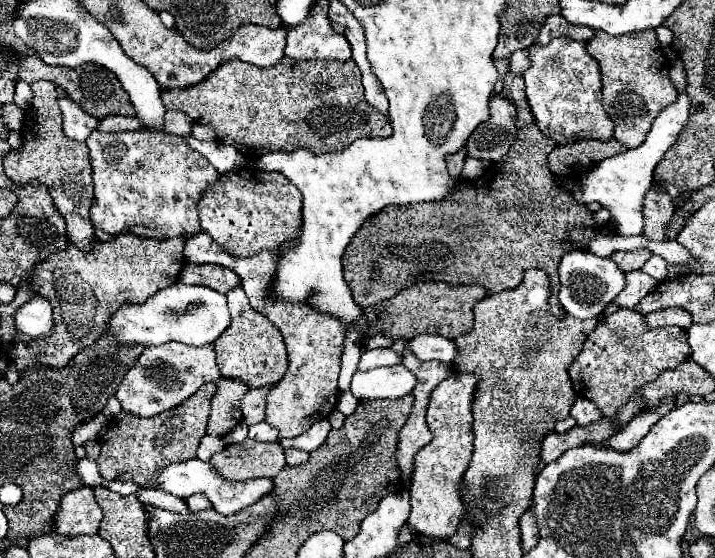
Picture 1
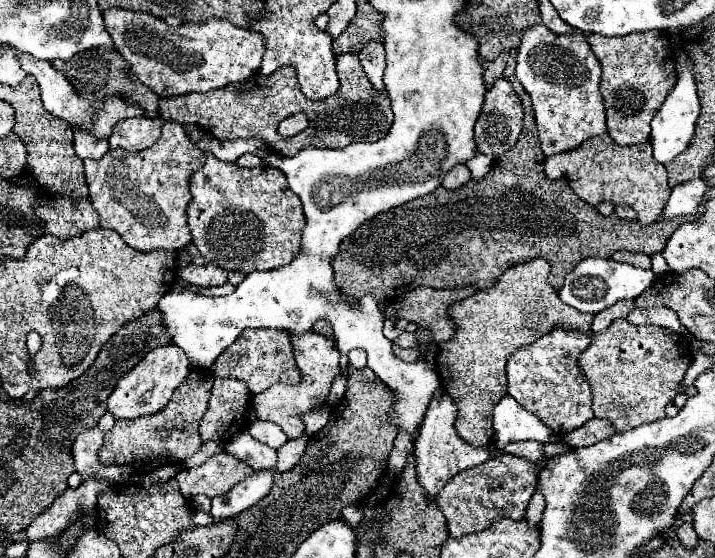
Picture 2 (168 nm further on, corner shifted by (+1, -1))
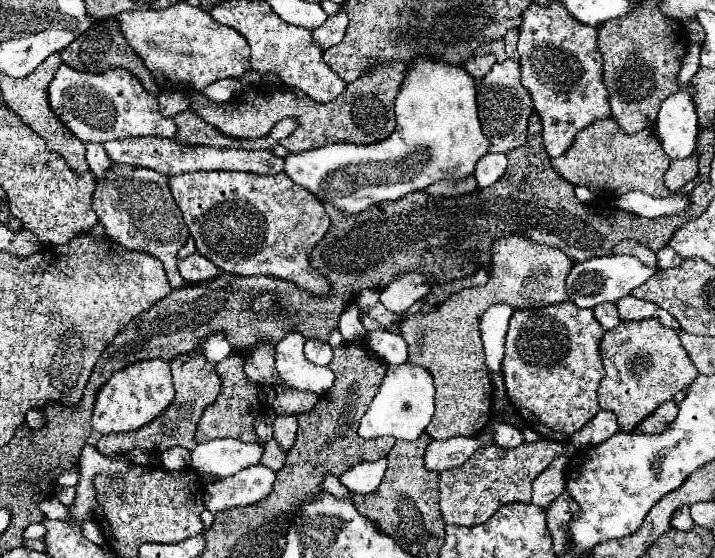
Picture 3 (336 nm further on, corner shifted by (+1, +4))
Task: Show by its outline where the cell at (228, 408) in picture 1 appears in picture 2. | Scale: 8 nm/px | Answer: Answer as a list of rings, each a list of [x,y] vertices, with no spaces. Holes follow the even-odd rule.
[[[216,378],[208,410],[200,422],[200,438],[224,440],[230,432],[246,430],[246,408],[250,408],[252,392],[242,380]]]

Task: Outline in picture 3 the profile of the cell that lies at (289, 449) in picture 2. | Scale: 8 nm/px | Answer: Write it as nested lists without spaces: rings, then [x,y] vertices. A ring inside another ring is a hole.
[[[268,441],[264,447],[266,447],[266,451],[264,451],[264,457],[260,463],[274,471],[280,471],[280,467],[284,467],[284,459],[286,459],[288,451],[284,451],[280,447],[280,443],[276,443],[276,441]]]

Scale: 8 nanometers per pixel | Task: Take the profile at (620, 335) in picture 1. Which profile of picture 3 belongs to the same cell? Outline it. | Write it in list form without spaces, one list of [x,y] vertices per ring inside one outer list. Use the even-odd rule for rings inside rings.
[[[648,317],[642,321],[622,321],[612,331],[606,331],[600,341],[600,353],[602,353],[602,365],[606,371],[606,375],[598,387],[600,407],[616,413],[620,429],[628,431],[628,433],[634,431],[640,425],[640,421],[644,421],[646,415],[652,415],[652,411],[656,411],[662,403],[674,399],[674,395],[678,391],[682,391],[686,385],[690,385],[698,375],[698,369],[690,361],[684,347],[680,345],[676,331],[670,327],[664,327],[654,317]]]

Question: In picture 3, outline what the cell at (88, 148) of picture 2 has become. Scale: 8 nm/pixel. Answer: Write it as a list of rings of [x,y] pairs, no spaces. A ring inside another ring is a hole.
[[[86,143],[86,161],[90,165],[90,171],[102,179],[106,169],[110,167],[110,159],[108,159],[108,153],[104,151],[102,145],[96,145],[96,143]]]

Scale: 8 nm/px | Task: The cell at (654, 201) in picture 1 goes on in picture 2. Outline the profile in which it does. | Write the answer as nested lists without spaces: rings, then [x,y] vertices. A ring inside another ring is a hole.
[[[608,132],[586,140],[574,150],[546,158],[544,172],[552,180],[564,178],[572,190],[592,206],[606,200],[612,204],[632,206],[638,212],[640,224],[652,224],[660,216],[670,196],[670,188],[666,184],[666,168],[654,160],[650,142],[620,146],[608,136]]]

